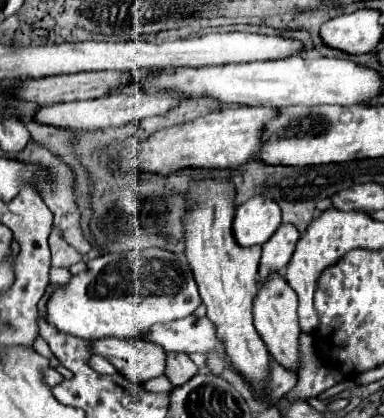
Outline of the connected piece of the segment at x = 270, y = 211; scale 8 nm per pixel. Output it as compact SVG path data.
M252 197L244 205L240 205L232 221L232 233L240 247L252 247L252 245L266 243L276 233L278 227L280 227L280 209L278 205L274 205L274 201L266 201L264 197Z

